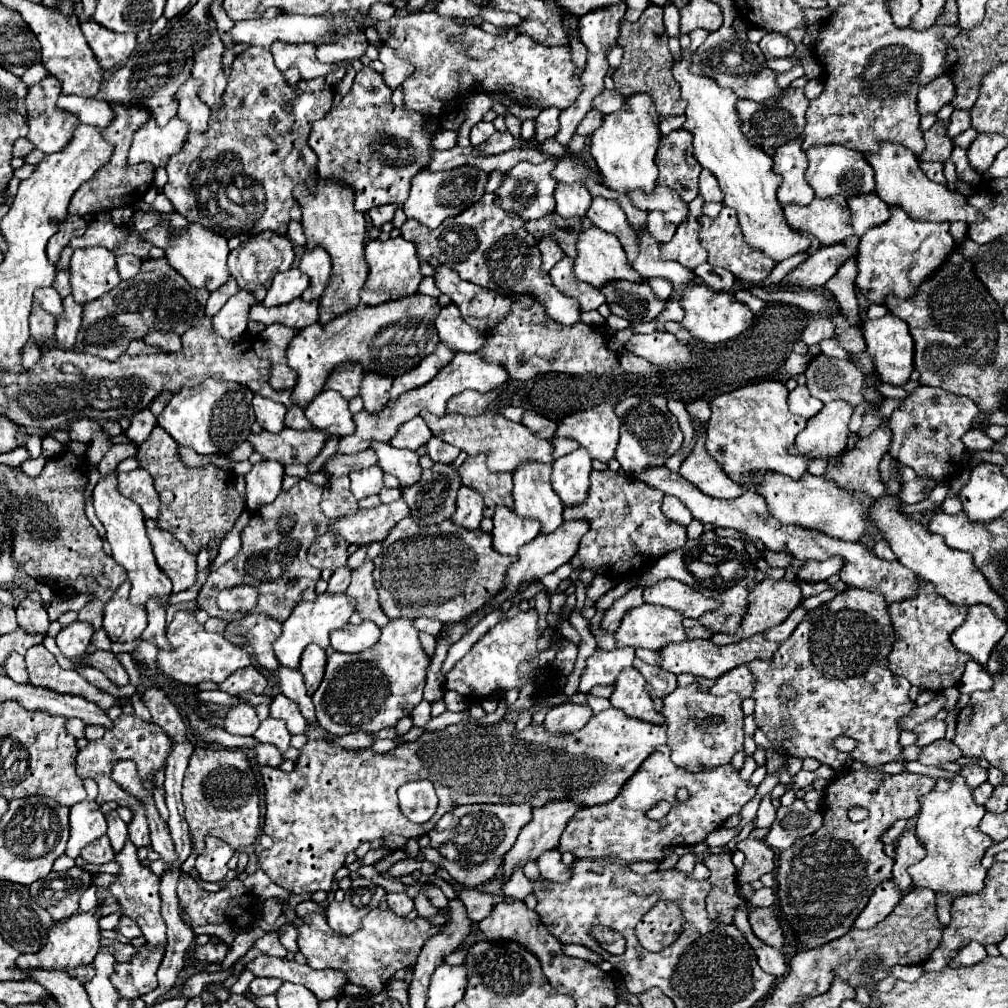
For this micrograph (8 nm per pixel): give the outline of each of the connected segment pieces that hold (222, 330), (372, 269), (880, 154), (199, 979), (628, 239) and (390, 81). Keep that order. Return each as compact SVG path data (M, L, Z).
M247 291L233 295L221 311L213 317L213 333L223 339L235 339L247 331L249 305L255 303L255 297Z
M403 237L387 241L369 241L365 247L365 261L369 265L369 279L361 291L361 303L379 305L417 293L423 275L419 269L419 259L413 241L407 241Z
M881 143L877 151L865 153L865 159L875 171L875 193L889 205L899 205L909 217L923 221L977 221L981 215L975 207L967 203L967 197L961 193L949 193L947 187L935 185L921 173L919 159L911 149L905 149L897 143Z
M233 967L225 969L225 971L217 971L217 973L207 973L207 971L201 971L201 973L195 973L193 977L189 977L183 987L181 987L181 997L187 997L187 999L193 999L197 997L205 985L209 983L223 983L229 975L233 973Z
M595 197L587 217L593 221L595 227L619 237L619 241L627 253L629 265L637 259L637 253L639 253L637 233L635 233L633 225L627 221L627 217L625 217L625 213L617 201Z
M383 45L379 49L379 61L385 65L383 79L391 89L399 87L413 73L413 65L409 61L405 61L405 59L397 57L397 53L393 49L389 49L387 45Z

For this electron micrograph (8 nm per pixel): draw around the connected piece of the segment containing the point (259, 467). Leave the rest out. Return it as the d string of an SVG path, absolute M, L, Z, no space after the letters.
M259 461L245 475L247 483L247 509L257 511L263 505L271 503L279 491L283 481L283 465L277 461Z

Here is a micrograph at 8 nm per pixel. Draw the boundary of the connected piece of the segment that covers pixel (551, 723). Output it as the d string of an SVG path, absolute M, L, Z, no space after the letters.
M563 703L553 709L549 709L543 727L551 735L567 735L567 733L577 733L587 725L587 721L593 717L593 711L583 705L575 703Z

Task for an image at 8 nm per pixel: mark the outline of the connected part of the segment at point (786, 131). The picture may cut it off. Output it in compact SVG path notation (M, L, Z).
M791 87L785 91L781 101L771 101L769 105L757 105L749 99L741 99L737 103L737 111L741 113L745 135L751 141L755 141L767 155L773 155L783 143L787 143L803 133L807 107L809 107L809 99L805 97L803 89L791 89Z

